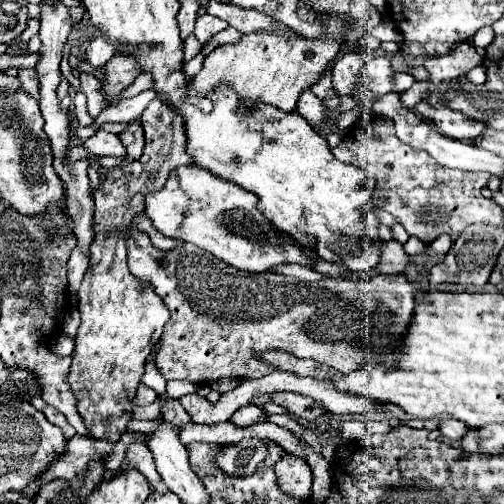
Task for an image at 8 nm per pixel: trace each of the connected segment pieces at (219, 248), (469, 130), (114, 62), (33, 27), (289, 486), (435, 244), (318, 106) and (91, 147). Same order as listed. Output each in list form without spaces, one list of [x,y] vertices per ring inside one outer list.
[[[180,166],[170,174],[162,190],[148,194],[146,216],[164,236],[192,242],[238,270],[266,272],[284,262],[312,266],[312,262],[296,246],[286,244],[282,248],[278,244],[278,234],[256,208],[256,200],[258,198],[254,194],[232,182],[218,180],[212,172],[200,166]]]
[[[420,102],[414,106],[414,110],[420,112],[422,116],[426,116],[428,120],[432,120],[444,136],[466,142],[466,144],[472,144],[486,130],[486,124],[474,122],[474,120],[466,118],[464,114],[452,112],[450,108],[444,108],[444,106],[432,108],[432,106]]]
[[[116,54],[104,64],[104,74],[106,74],[106,94],[110,98],[116,98],[140,74],[140,66],[132,56],[128,58]]]
[[[30,18],[30,20],[28,20],[28,28],[26,28],[26,30],[24,30],[24,34],[20,36],[20,42],[18,42],[16,46],[12,44],[8,52],[24,52],[22,48],[24,48],[24,46],[28,44],[28,40],[38,32],[38,28],[40,28],[40,26],[38,26],[38,20],[32,20],[32,18]]]
[[[286,454],[282,460],[276,462],[276,476],[278,484],[282,486],[284,492],[294,494],[298,498],[306,498],[312,488],[312,470],[306,464],[306,460]]]
[[[448,234],[439,235],[430,245],[438,254],[446,254],[452,247],[453,241]]]
[[[306,90],[304,94],[300,94],[298,112],[300,112],[304,118],[308,118],[312,126],[322,124],[322,122],[326,120],[326,114],[328,114],[326,106],[322,104],[320,98],[316,98],[316,96],[312,94],[312,90]]]
[[[104,130],[94,132],[94,136],[86,138],[82,146],[88,150],[88,154],[94,156],[118,156],[118,158],[126,156],[126,148],[122,146],[118,134],[108,134]]]

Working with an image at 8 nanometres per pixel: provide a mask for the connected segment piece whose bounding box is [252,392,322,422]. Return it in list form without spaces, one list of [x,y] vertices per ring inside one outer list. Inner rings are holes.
[[[280,392],[280,394],[252,398],[252,404],[256,404],[256,406],[264,406],[268,402],[276,402],[278,406],[290,410],[296,418],[302,418],[304,422],[314,422],[322,414],[322,404],[318,400],[312,400],[308,396],[300,396],[294,392]]]

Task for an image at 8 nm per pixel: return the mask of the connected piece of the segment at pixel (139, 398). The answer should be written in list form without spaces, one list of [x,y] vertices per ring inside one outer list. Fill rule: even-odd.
[[[140,383],[137,387],[137,393],[136,397],[134,398],[134,403],[138,406],[145,406],[153,403],[156,397],[157,393],[153,389],[145,386],[143,383]]]

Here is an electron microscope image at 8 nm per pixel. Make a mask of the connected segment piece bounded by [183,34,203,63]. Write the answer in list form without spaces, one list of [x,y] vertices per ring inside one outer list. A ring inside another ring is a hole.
[[[191,34],[184,42],[184,63],[190,61],[199,51],[201,52],[202,46],[203,45],[196,39],[194,34]]]

